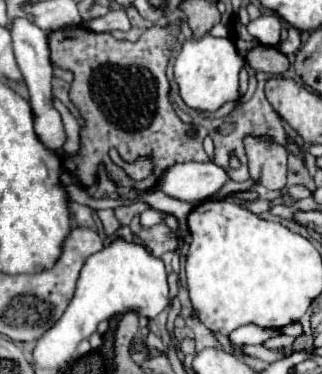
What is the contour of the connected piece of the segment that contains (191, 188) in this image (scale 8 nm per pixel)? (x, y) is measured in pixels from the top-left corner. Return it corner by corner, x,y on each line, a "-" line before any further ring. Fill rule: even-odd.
181,163
171,167
157,183
157,189
163,193
183,199
183,201
201,201
217,193
229,175
223,167
209,163

